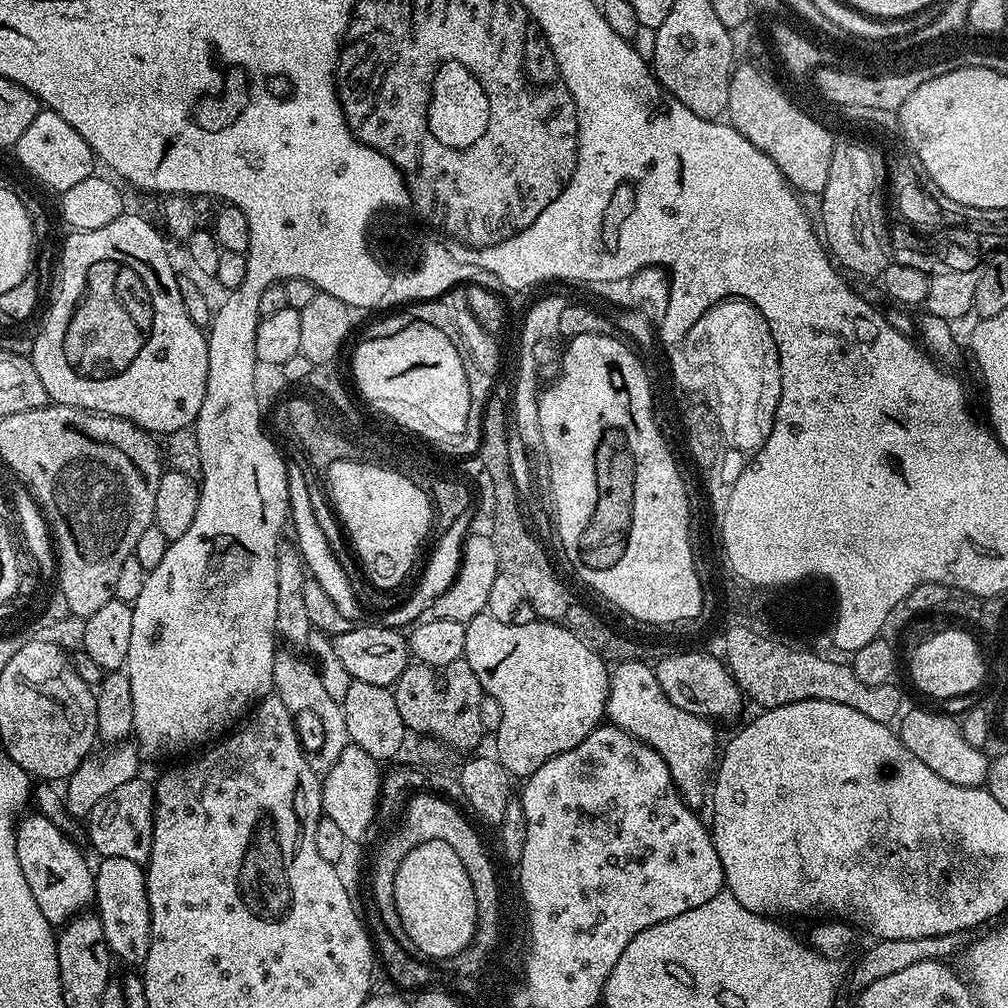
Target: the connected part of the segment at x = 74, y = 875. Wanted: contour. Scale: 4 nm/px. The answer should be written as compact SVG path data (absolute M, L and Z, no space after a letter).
M25 815L16 825L18 866L22 866L30 894L34 894L34 902L38 902L38 910L42 910L46 922L63 926L81 915L87 904L89 907L93 903L96 895L94 868L91 863L88 865L87 858L76 845L79 843L73 837L65 836L58 826L54 826L54 822L50 822L50 818L31 815Z

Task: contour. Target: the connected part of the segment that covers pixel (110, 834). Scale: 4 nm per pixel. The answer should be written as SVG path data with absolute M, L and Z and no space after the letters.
M144 778L122 782L118 790L110 790L98 806L86 817L86 840L92 843L97 857L126 858L130 862L147 865L154 842L156 790Z

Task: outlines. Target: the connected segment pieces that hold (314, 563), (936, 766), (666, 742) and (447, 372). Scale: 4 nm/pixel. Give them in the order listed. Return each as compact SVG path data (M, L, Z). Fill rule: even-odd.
M294 462L288 464L288 510L290 532L296 535L294 548L303 560L307 575L316 580L318 586L322 586L322 590L326 590L326 595L338 606L338 610L342 610L342 614L346 614L346 618L355 621L359 617L360 604L356 601L352 580L348 577L343 562L336 557L336 552L328 541L328 532L324 529L319 514L316 513L316 504L312 501L312 488L308 485L308 476L304 473L303 466Z
M916 706L898 722L898 735L906 750L910 750L914 758L926 762L938 778L946 778L946 782L954 782L954 786L971 788L979 788L987 781L990 760L987 755L984 757L985 749L970 746L970 742L962 738L960 725L953 717L951 720L940 712L923 712Z
M627 660L615 665L608 677L608 711L607 719L617 728L626 730L632 736L637 736L643 744L648 744L664 759L672 775L672 781L680 791L680 797L687 802L689 808L699 809L699 804L706 800L706 785L710 780L710 773L718 760L718 744L716 748L716 728L713 721L690 714L686 710L676 708L670 698L662 690L658 682L653 665L643 660Z
M415 322L414 324L402 329L399 334L394 334L392 340L376 340L368 343L365 348L361 348L359 344L355 345L354 356L356 361L352 364L352 376L356 379L356 388L368 400L389 400L392 404L405 404L408 408L417 408L421 412L423 419L427 421L433 429L441 432L449 432L455 434L460 432L460 428L464 428L464 419L470 414L470 386L466 382L466 370L462 366L462 358L456 351L454 342L450 342L448 338L440 330L429 324Z

